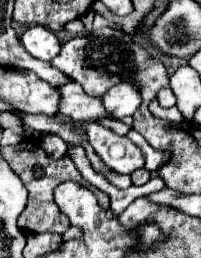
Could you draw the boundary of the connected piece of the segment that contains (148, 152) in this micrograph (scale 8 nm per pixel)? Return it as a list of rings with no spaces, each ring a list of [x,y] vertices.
[[[131,129],[125,137],[141,149],[141,153],[143,153],[143,157],[145,157],[145,165],[147,165],[149,171],[161,167],[161,163],[169,161],[169,157],[171,157],[167,151],[157,151],[157,149],[153,149],[153,147],[151,147],[151,145],[149,145],[137,131],[133,131],[133,129]]]

